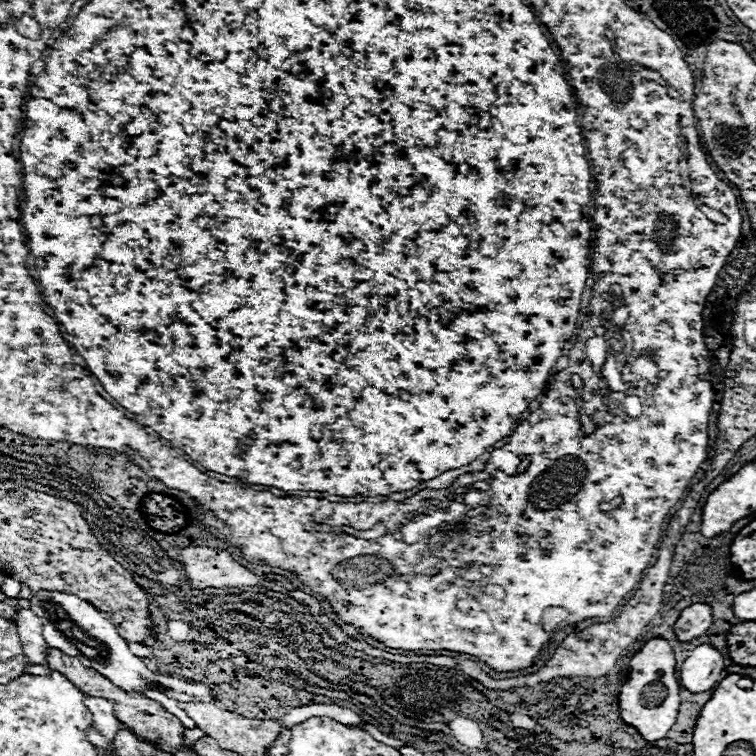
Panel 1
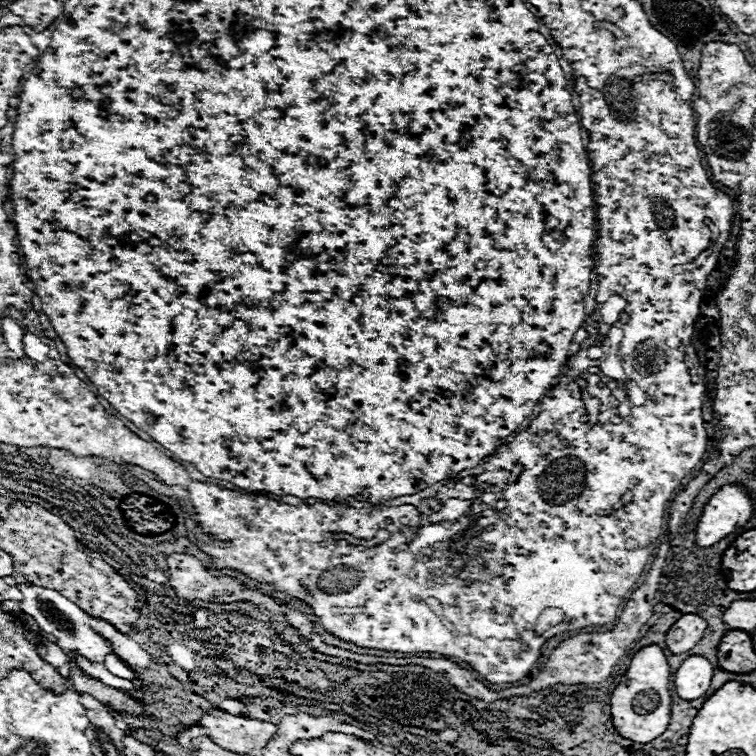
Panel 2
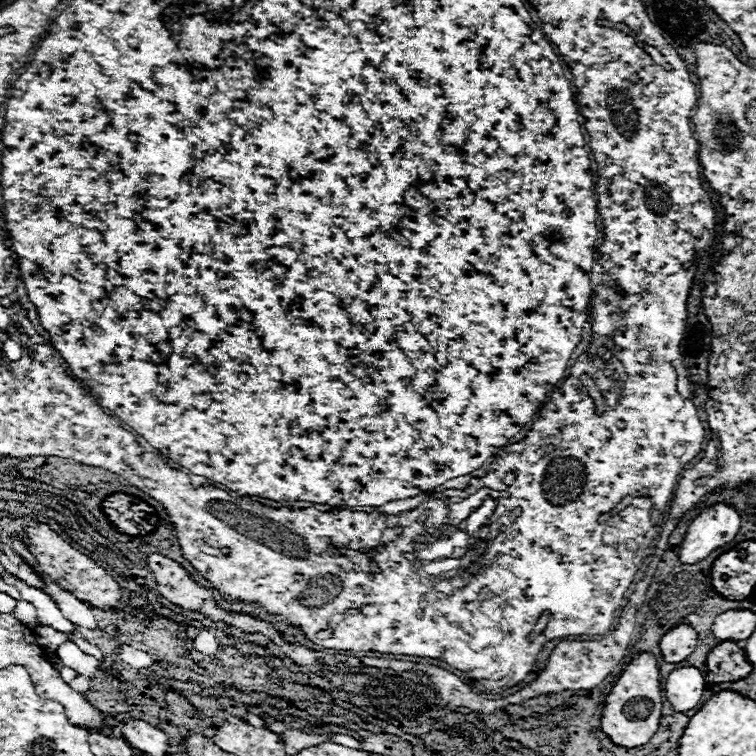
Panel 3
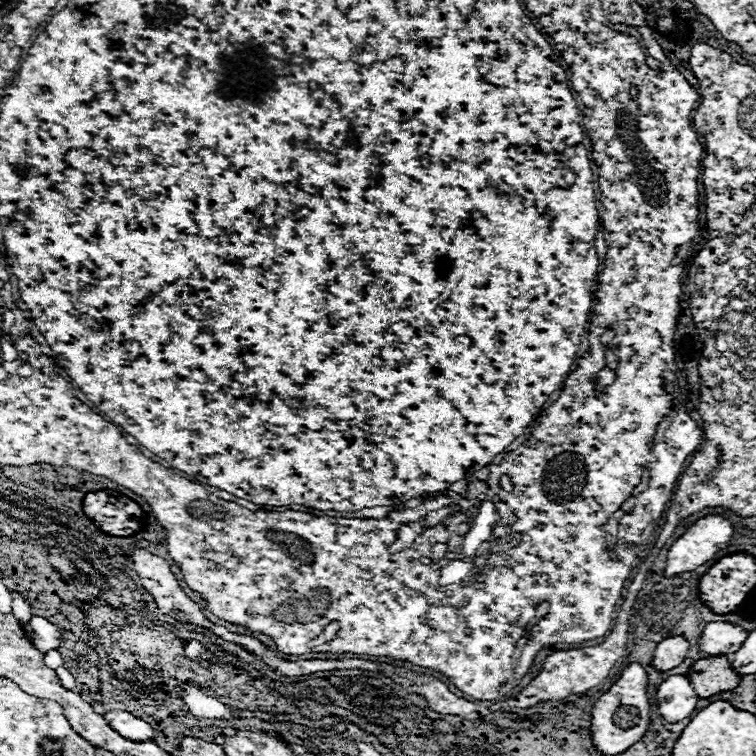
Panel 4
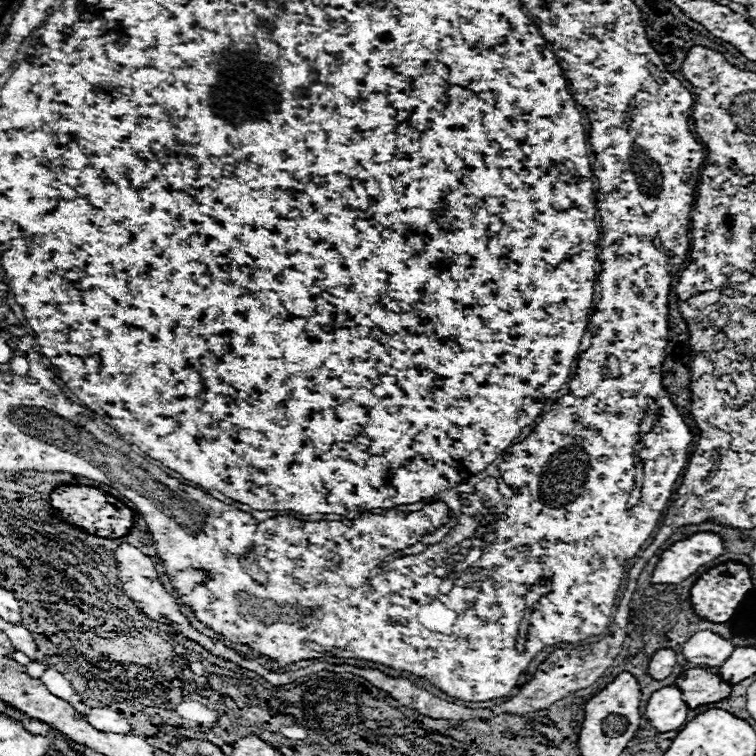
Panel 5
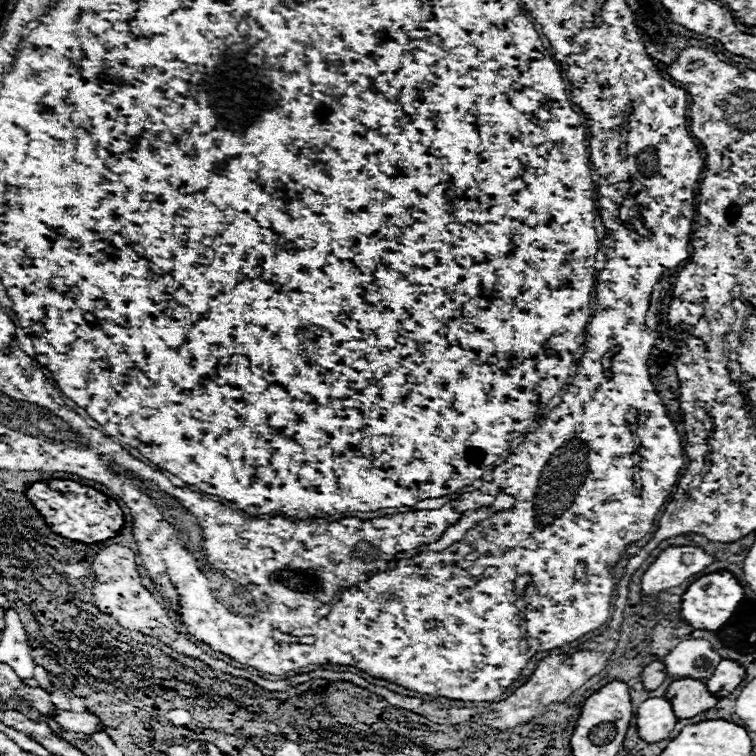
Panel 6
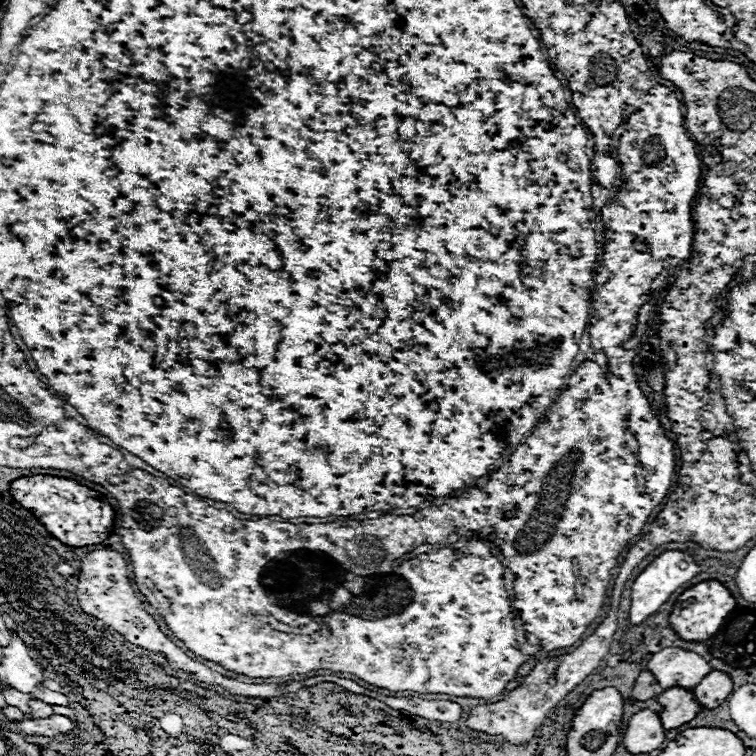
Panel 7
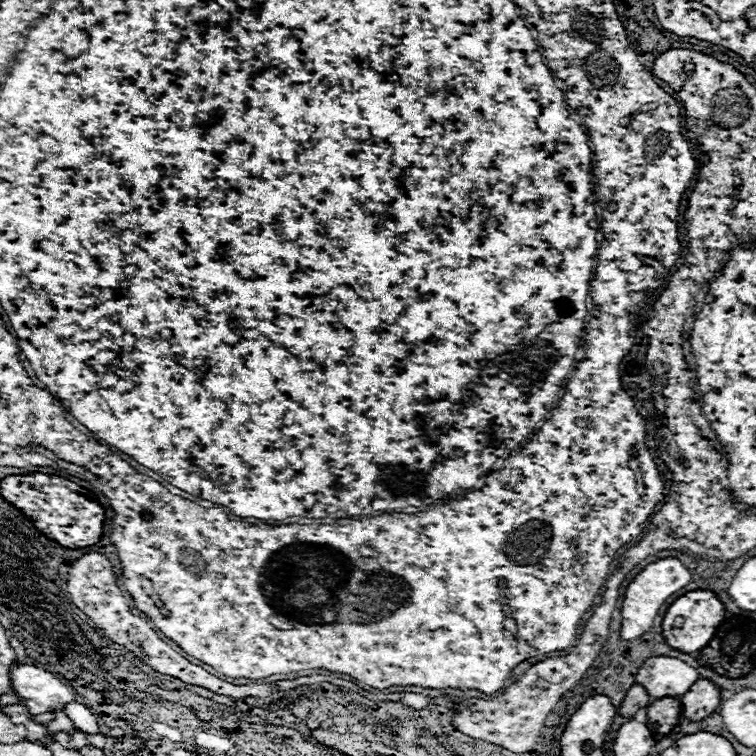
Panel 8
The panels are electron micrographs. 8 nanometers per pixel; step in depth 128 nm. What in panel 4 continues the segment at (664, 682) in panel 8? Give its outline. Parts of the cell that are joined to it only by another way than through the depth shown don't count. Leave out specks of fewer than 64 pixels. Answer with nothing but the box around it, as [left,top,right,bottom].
[698,622,746,656]

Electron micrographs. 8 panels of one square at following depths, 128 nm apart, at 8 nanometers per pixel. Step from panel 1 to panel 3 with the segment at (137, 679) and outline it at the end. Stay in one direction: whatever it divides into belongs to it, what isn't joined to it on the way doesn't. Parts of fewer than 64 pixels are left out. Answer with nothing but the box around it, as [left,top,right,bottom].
[4,572,74,632]

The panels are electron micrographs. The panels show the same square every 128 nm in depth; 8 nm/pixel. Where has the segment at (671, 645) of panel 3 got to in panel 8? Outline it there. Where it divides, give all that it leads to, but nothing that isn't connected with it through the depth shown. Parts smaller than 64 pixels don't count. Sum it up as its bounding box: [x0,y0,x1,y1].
[618,684,650,718]

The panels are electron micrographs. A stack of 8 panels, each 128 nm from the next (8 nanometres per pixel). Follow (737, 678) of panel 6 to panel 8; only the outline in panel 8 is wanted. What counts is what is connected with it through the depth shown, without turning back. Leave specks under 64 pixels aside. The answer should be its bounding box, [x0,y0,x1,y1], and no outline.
[680,680,720,722]

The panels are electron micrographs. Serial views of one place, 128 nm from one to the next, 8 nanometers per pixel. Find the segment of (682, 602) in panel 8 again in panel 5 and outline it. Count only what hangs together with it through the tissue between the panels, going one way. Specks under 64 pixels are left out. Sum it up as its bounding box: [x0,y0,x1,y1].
[690,562,752,624]

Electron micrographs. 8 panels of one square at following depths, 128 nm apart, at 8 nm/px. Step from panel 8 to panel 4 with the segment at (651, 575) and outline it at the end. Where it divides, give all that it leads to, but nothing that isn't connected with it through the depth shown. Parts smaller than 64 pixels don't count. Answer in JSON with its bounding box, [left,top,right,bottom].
[664,516,732,578]

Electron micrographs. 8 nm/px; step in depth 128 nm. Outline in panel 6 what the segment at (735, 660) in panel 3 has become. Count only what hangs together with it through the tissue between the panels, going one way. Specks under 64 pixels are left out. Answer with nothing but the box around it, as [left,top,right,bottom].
[666,680,718,720]

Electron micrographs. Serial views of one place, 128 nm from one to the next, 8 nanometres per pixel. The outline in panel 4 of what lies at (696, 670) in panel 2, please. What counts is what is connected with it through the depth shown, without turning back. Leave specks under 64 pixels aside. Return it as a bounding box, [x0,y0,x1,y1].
[656,676,698,724]

